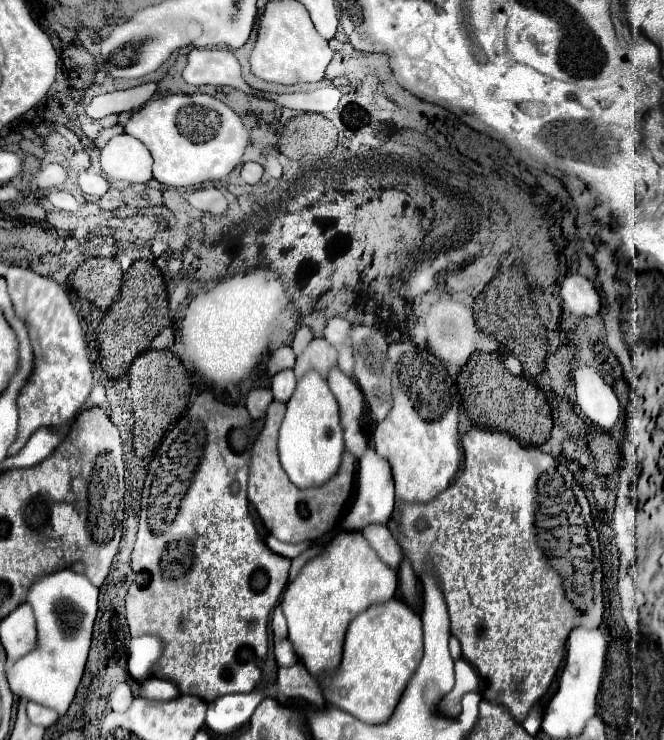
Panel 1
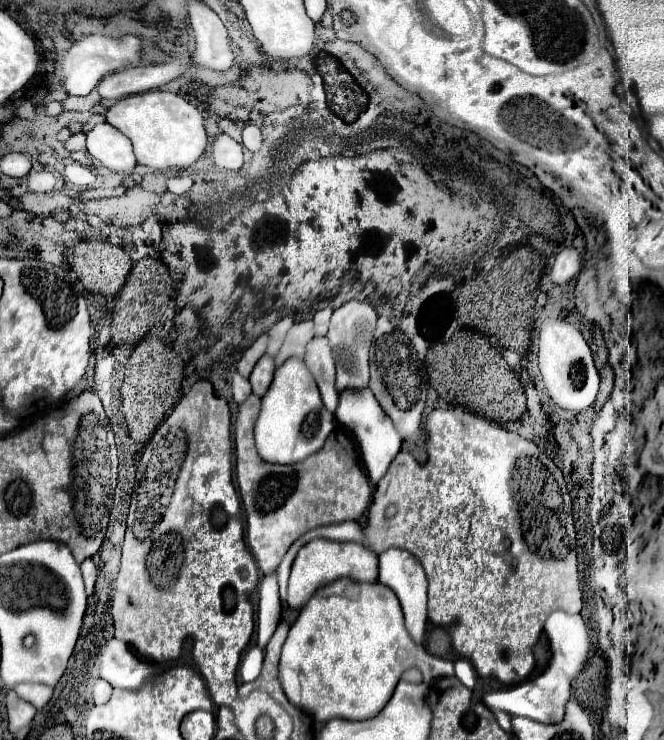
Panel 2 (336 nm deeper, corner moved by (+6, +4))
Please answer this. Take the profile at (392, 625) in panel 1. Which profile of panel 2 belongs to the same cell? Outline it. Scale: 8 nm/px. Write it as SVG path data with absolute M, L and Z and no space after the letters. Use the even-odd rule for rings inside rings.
M342 578L320 588L308 600L298 620L292 624L288 638L282 646L278 678L286 698L296 708L310 714L318 722L328 722L330 718L366 720L366 718L374 718L374 714L378 714L378 710L386 706L402 672L414 666L422 670L426 684L432 684L436 678L454 674L452 662L430 656L420 644L412 640L412 636L404 626L404 614L400 602L388 586L380 582L366 584L366 582Z

